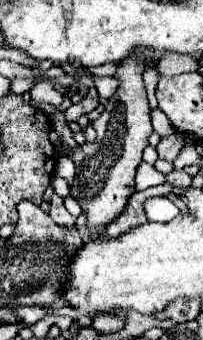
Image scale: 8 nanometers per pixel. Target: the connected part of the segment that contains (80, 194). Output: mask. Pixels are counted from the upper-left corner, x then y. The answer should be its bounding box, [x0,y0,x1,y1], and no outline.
[68,52,152,240]

